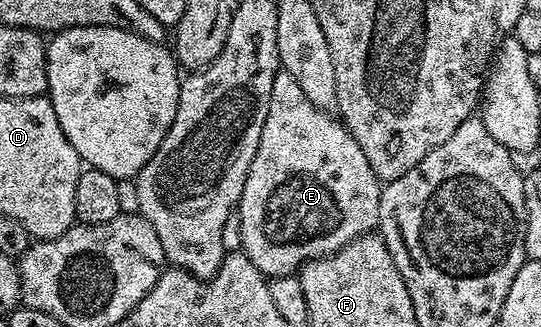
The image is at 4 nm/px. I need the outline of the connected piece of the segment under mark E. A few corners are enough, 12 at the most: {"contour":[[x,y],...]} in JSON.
{"contour":[[295,76],[271,84],[240,249],[296,275],[376,227],[382,185]]}

